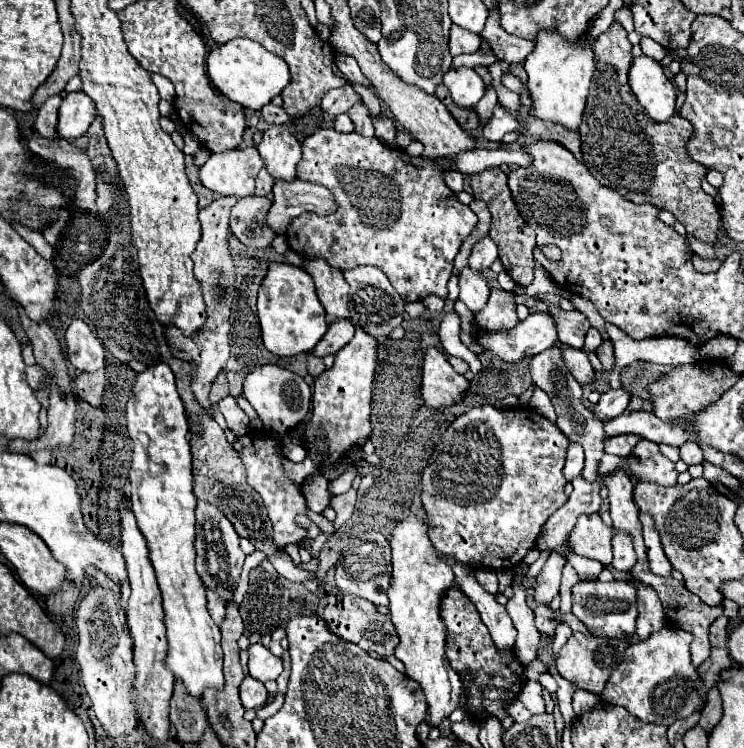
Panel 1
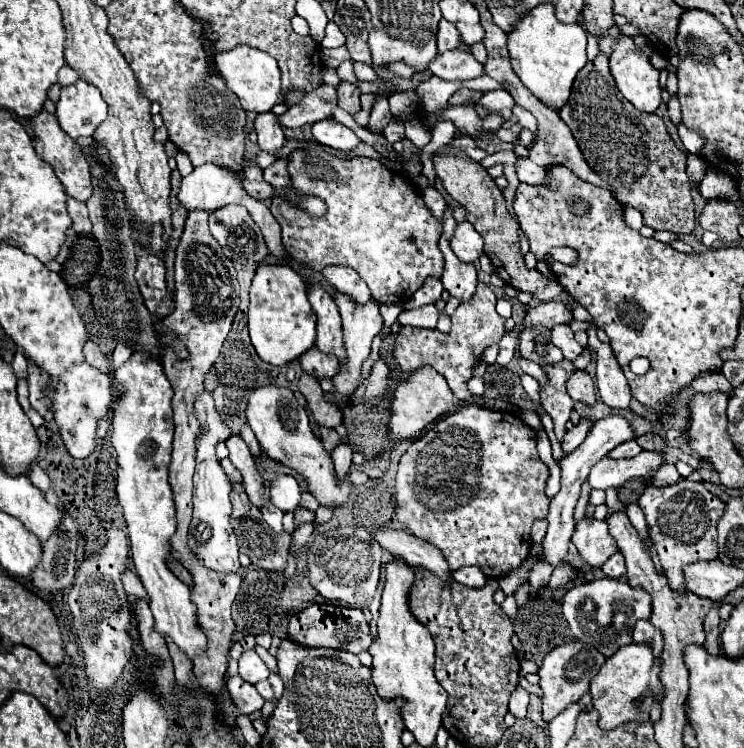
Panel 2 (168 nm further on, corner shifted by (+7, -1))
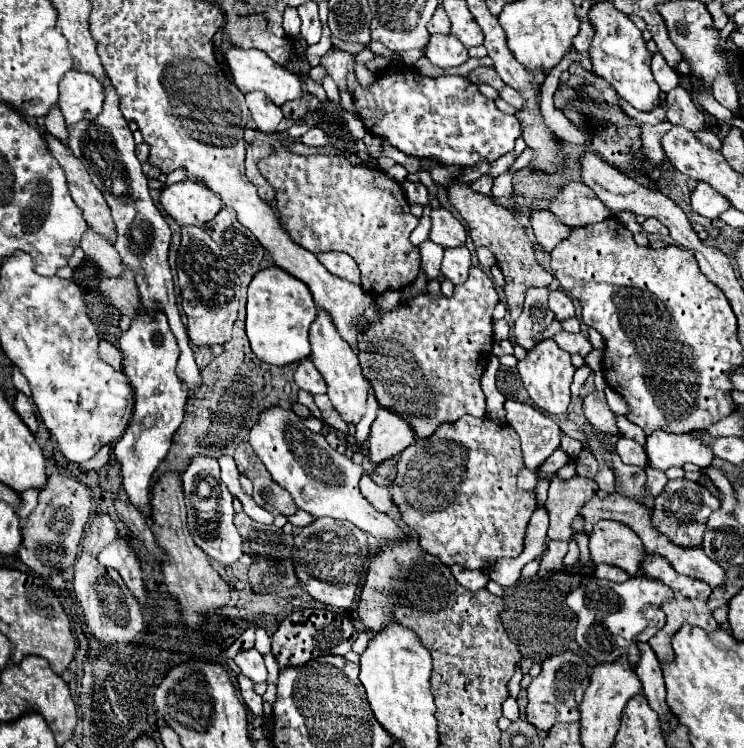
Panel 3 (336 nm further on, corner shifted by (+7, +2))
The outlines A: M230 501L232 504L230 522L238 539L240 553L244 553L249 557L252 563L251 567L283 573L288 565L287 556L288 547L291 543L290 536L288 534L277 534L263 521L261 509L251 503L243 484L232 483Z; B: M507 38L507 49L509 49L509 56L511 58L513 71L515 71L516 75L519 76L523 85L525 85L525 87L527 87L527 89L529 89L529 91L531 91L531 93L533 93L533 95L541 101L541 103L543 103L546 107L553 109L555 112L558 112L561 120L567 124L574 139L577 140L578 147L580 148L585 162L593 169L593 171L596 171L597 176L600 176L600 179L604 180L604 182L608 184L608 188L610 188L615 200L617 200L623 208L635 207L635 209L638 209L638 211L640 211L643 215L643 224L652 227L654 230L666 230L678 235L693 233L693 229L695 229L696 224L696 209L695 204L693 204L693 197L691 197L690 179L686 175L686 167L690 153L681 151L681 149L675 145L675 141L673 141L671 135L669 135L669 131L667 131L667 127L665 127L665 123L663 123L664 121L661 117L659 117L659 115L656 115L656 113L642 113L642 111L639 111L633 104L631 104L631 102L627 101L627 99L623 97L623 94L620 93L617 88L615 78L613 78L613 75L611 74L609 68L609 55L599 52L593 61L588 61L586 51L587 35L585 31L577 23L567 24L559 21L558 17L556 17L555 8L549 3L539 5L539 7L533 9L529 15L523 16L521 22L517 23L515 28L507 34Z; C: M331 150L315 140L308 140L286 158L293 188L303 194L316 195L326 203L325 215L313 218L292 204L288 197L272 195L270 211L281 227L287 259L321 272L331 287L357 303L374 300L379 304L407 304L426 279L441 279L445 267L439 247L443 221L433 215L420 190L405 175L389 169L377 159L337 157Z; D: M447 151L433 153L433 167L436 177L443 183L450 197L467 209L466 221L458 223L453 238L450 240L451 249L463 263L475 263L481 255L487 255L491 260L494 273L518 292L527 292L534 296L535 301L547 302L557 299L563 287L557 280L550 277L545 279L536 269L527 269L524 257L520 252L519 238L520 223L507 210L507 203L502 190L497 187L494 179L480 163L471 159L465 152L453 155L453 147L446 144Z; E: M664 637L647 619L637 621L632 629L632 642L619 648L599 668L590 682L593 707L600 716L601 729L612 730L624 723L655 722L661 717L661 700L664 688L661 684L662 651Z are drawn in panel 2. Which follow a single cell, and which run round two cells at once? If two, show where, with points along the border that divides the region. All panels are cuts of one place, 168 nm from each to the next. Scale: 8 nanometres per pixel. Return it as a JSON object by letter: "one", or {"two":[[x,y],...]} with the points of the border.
{"A":"one","B":{"two":[[588,61],[574,77],[567,101],[558,112]]},"C":{"two":[[320,271],[325,266],[331,264],[351,266],[366,284],[373,299]]},"D":{"two":[[466,221],[468,220],[472,224],[483,240],[484,253]]},"E":{"two":[[632,642],[644,641],[656,653],[661,654]]}}

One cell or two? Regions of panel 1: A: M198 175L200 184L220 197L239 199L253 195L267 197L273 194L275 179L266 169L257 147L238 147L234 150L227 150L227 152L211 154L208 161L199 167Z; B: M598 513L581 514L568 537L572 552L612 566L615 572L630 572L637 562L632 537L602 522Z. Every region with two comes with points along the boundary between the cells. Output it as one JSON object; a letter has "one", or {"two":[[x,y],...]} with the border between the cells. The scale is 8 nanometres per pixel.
{"A":{"two":[[264,167],[255,175],[254,194]]},"B":{"two":[[615,530],[611,540],[612,559],[610,564]]}}

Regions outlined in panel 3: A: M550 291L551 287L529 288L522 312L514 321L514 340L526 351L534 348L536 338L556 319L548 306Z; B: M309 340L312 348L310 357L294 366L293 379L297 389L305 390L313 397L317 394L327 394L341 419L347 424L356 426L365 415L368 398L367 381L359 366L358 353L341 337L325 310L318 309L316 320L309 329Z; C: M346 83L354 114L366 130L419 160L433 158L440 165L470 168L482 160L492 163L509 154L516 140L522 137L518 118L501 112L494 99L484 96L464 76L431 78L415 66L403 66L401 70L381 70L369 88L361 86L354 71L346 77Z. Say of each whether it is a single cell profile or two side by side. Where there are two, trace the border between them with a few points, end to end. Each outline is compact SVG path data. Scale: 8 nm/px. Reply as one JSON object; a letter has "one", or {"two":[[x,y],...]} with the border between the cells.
{"A":"one","B":{"two":[[310,357],[310,360],[326,384],[326,393]]},"C":"one"}

